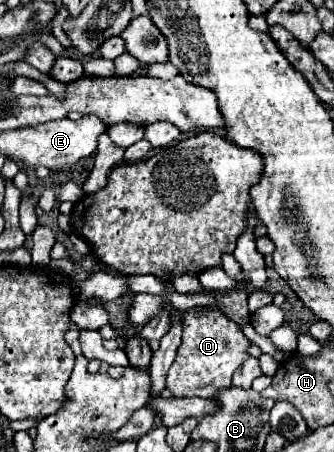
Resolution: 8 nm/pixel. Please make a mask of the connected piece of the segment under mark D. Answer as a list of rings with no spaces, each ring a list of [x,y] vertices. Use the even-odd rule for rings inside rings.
[[[191,307],[181,313],[183,341],[167,375],[167,389],[173,397],[215,397],[219,391],[231,387],[233,373],[247,361],[251,341],[243,335],[239,325],[215,307]]]

